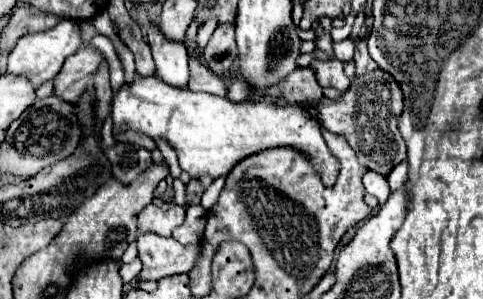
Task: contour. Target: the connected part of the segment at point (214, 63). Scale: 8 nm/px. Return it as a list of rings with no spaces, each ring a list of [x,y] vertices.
[[[218,24],[204,48],[206,66],[216,74],[224,74],[234,64],[236,54],[238,50],[234,40],[234,24]]]

